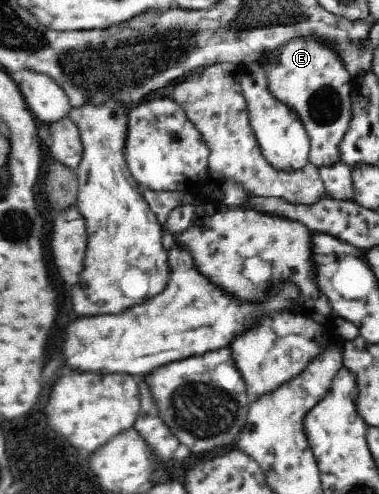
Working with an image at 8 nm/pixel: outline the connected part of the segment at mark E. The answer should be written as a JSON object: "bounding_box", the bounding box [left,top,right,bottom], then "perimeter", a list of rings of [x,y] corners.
{"bounding_box":[264,35,360,167],"perimeter":[[[314,35],[291,38],[265,55],[268,56],[268,64],[264,70],[269,76],[270,88],[278,99],[298,111],[308,131],[311,144],[309,162],[317,167],[340,163],[340,146],[353,122],[353,91],[360,75],[350,73],[342,59],[342,52],[330,40]]]}

